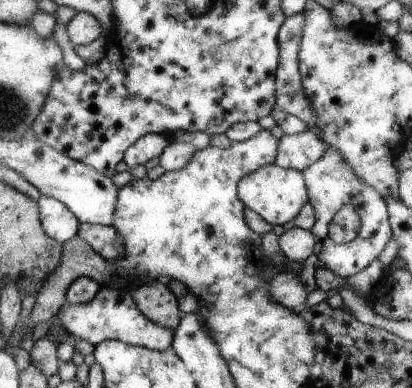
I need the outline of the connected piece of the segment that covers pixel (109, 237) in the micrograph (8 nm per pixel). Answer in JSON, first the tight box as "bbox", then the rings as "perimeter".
{"bbox":[77,222,125,262],"perimeter":[[[80,222],[77,236],[92,246],[93,250],[100,254],[106,262],[119,260],[125,256],[125,248],[121,246],[123,238],[111,226]]]}

